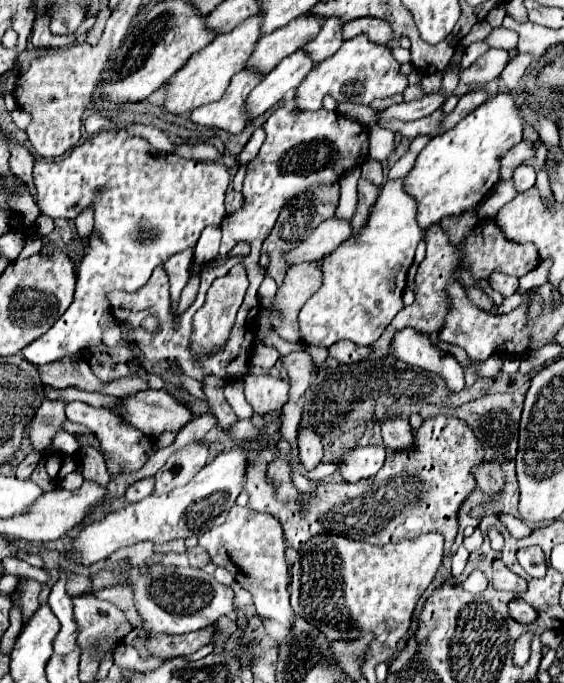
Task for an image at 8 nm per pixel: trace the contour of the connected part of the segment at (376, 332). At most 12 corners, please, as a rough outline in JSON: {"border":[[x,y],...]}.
{"border":[[405,178],[323,258],[303,342],[371,346],[423,230]]}

